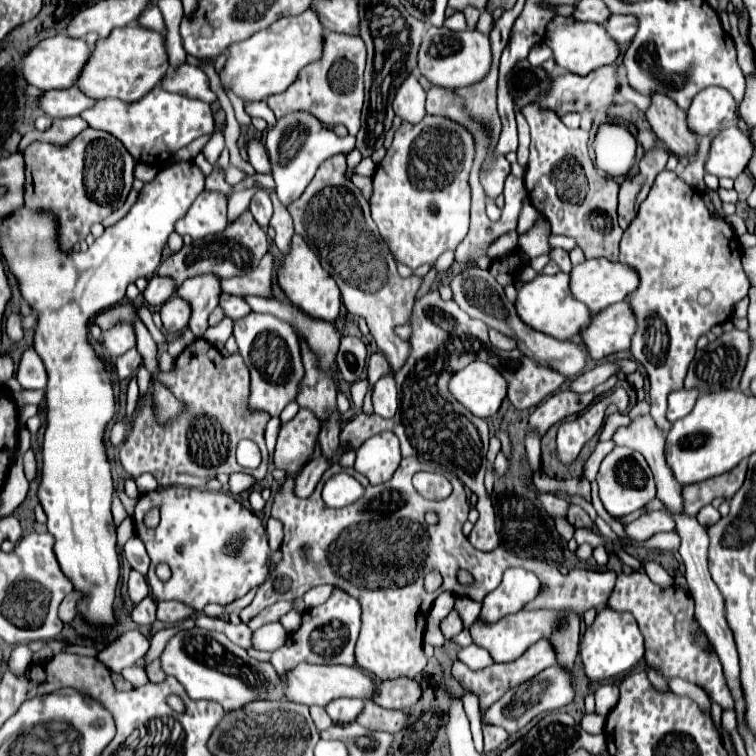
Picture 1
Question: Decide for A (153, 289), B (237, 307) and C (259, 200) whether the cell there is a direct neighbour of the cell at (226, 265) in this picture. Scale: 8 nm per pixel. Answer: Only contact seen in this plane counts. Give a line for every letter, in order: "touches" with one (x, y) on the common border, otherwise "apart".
A: touches (168, 277)
B: apart
C: touches (256, 220)

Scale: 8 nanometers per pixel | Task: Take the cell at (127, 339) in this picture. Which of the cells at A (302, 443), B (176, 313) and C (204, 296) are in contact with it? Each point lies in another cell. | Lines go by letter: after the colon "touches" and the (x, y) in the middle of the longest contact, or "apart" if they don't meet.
A: apart
B: apart
C: apart

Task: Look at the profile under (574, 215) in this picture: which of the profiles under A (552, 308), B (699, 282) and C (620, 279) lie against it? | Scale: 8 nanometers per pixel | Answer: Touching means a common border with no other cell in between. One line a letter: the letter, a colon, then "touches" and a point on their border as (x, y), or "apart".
A: apart
B: touches (618, 245)
C: touches (604, 257)

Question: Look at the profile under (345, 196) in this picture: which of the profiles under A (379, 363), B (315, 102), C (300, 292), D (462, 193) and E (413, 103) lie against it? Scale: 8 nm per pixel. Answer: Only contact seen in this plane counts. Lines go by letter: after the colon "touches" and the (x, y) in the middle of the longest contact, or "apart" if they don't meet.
A: touches (386, 359)
B: apart
C: touches (321, 264)
D: touches (379, 232)
E: apart

